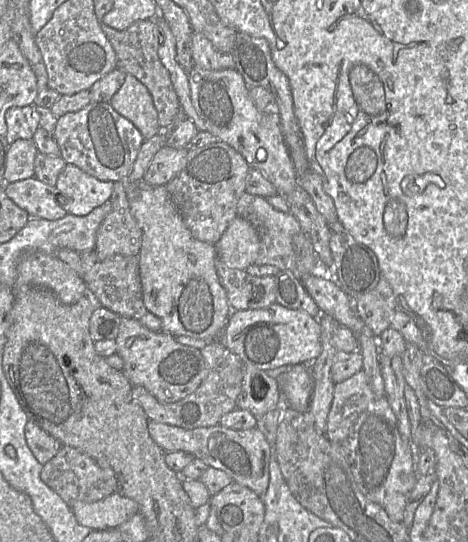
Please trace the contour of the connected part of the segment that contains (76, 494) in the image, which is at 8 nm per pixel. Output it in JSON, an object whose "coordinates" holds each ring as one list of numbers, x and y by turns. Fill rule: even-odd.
{"coordinates":[[61,446,57,454,43,465,40,478,68,506,79,501,96,502,117,491,116,481,111,473,104,471,87,454,69,446]]}

